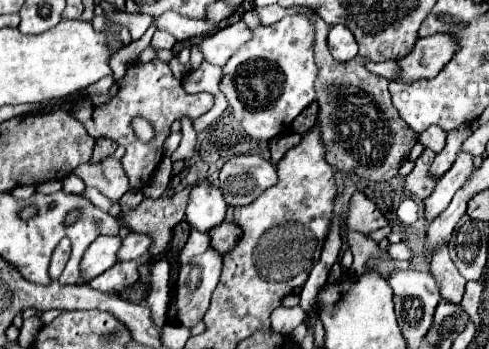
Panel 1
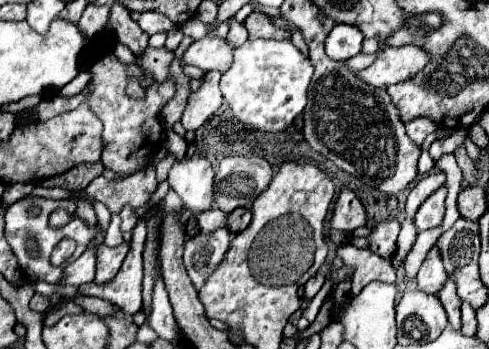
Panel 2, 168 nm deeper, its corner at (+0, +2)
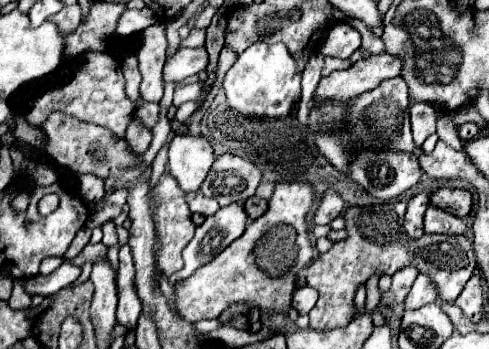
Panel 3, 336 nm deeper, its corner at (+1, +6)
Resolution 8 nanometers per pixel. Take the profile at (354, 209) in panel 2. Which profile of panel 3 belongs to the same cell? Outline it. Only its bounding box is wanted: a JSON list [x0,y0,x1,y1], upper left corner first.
[312,188,344,224]

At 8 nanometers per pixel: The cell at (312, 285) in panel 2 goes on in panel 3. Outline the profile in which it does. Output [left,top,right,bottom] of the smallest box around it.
[292,286,318,314]

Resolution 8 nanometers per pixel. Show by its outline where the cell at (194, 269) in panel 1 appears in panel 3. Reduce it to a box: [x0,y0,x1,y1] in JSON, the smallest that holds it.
[170,202,248,284]

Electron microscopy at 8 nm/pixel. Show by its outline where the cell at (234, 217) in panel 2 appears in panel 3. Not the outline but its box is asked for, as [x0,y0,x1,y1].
[244,196,268,220]

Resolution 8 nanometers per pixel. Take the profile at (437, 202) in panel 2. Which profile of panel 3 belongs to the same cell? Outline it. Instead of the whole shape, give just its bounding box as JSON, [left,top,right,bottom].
[424,206,466,234]

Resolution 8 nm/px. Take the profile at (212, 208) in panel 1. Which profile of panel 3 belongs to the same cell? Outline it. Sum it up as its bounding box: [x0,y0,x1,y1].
[168,136,214,192]

